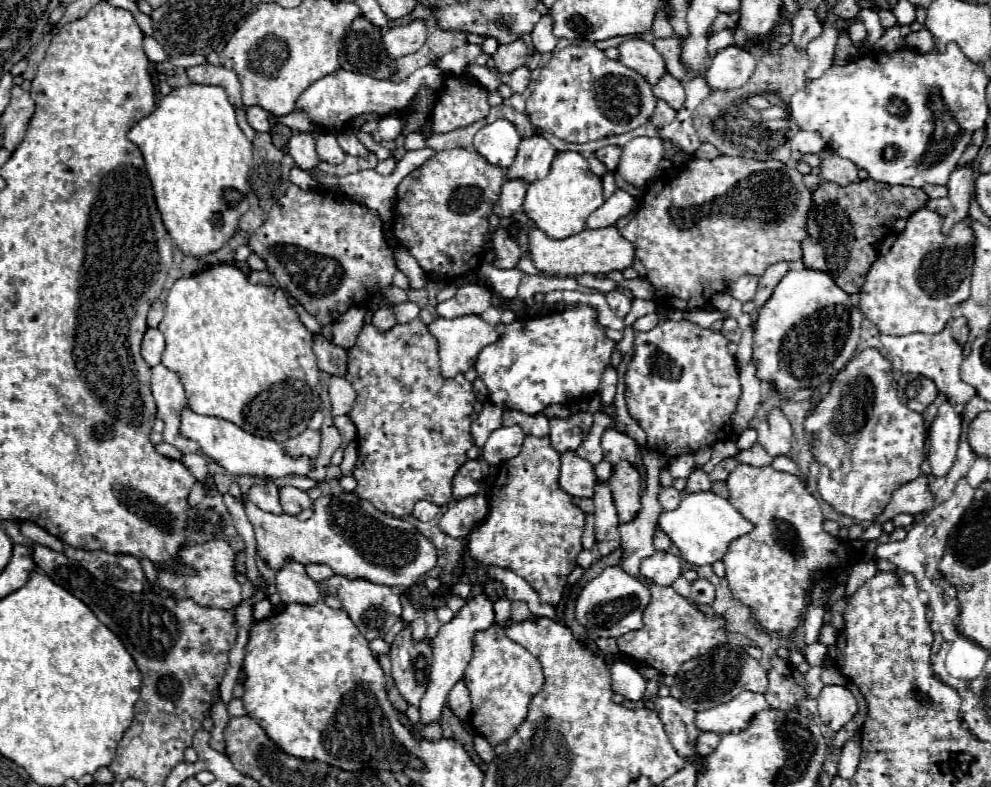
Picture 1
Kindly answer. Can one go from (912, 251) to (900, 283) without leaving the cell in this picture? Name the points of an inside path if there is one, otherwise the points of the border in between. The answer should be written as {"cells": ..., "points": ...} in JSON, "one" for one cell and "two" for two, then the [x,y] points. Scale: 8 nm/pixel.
{"cells":"one","points":[[909,267]]}

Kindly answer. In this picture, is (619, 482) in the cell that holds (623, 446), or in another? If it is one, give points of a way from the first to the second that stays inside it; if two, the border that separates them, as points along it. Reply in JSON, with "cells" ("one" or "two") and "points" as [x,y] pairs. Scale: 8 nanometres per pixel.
{"cells":"two","points":[[614,467],[619,462],[621,462],[621,460],[626,460],[635,464],[635,466],[638,466],[638,469],[643,470]]}

